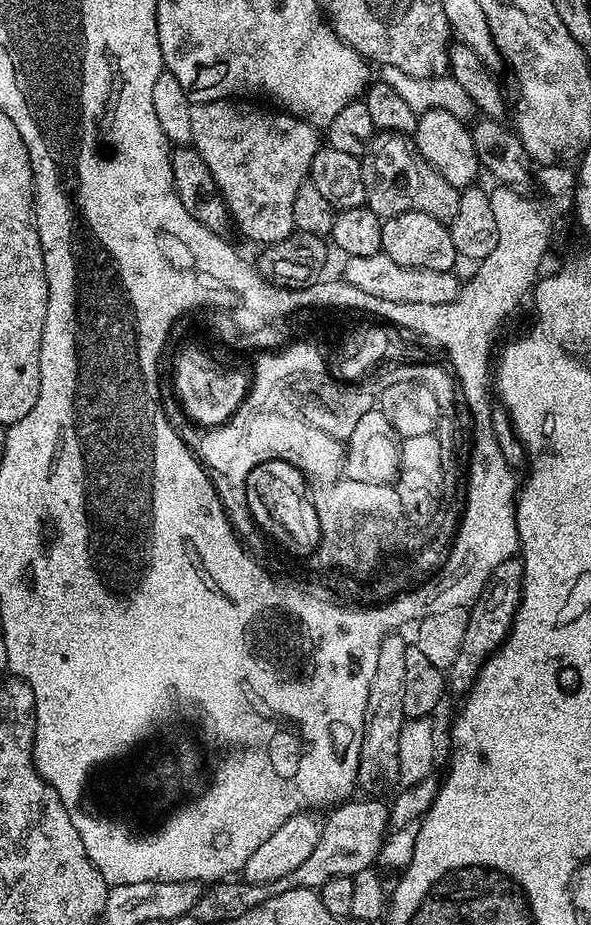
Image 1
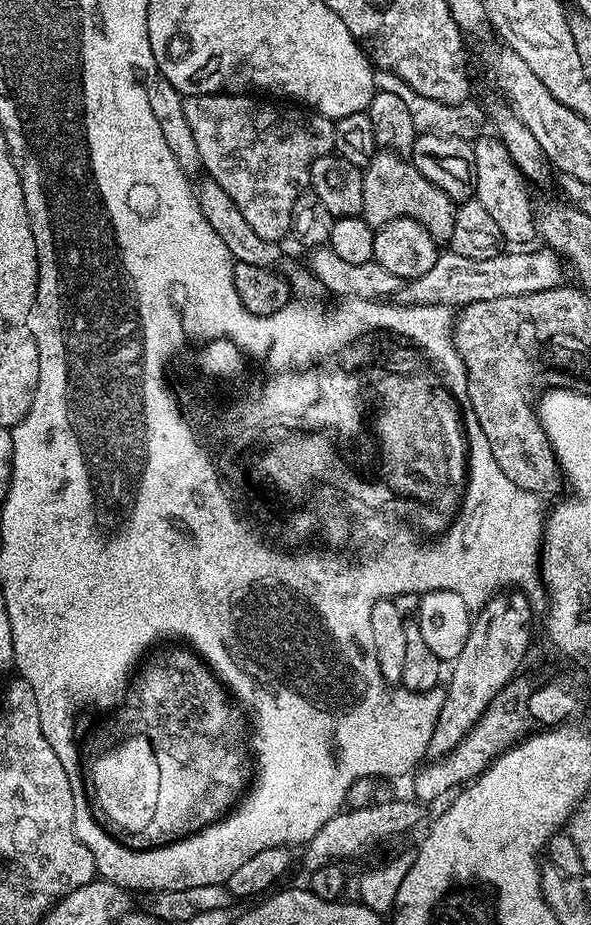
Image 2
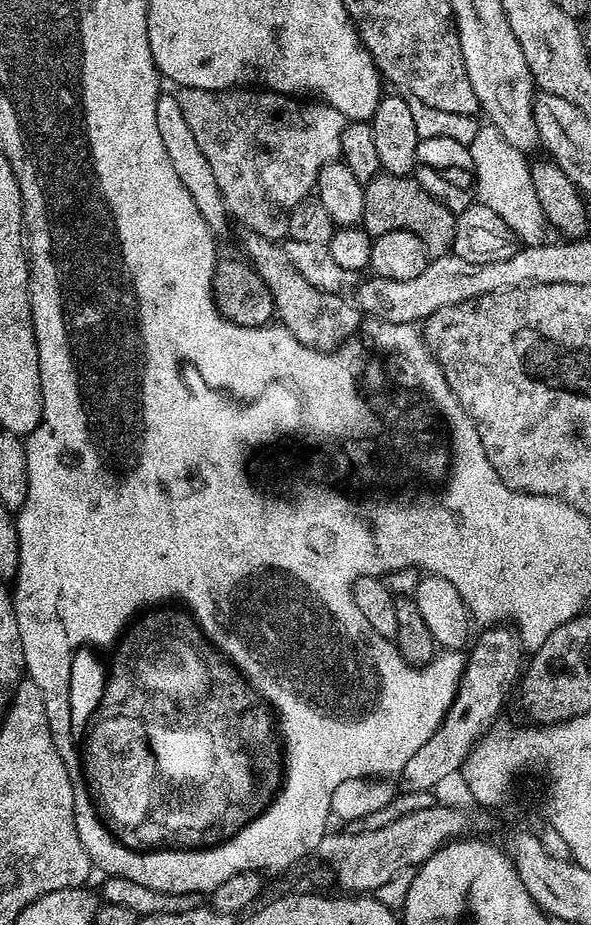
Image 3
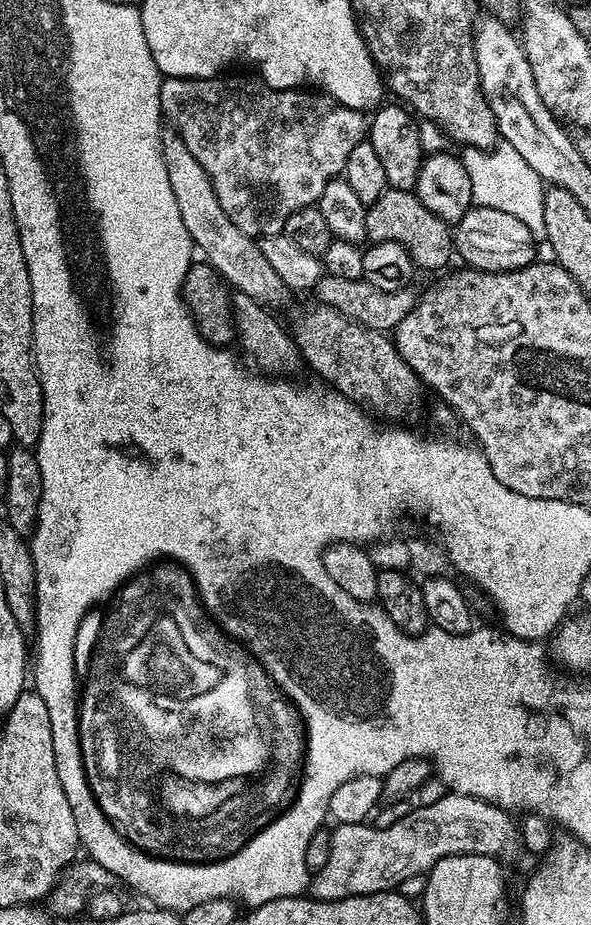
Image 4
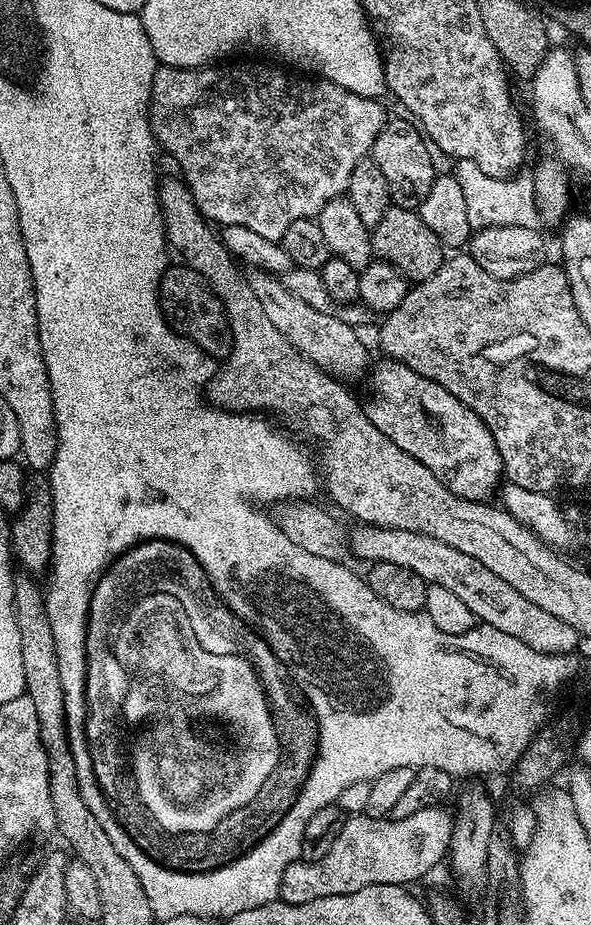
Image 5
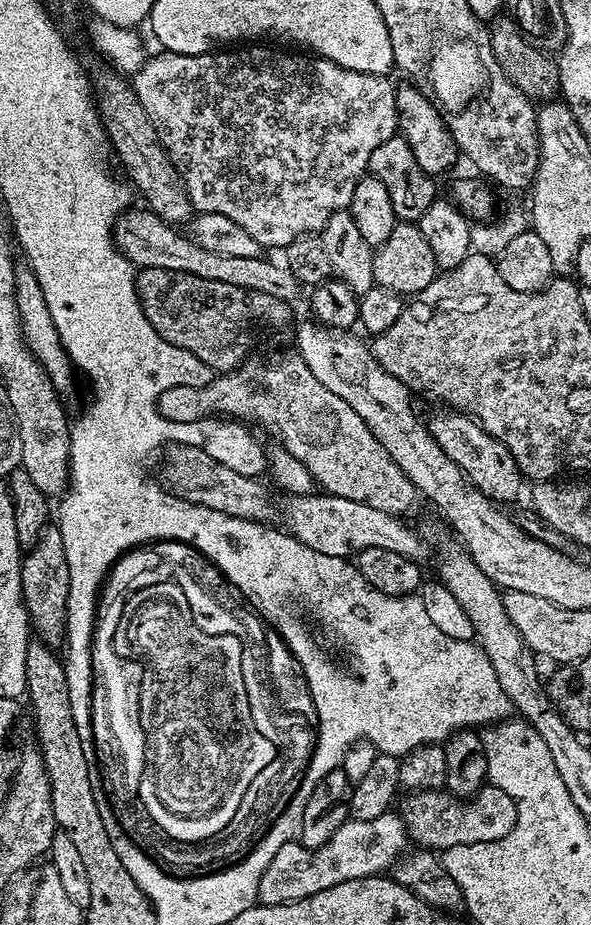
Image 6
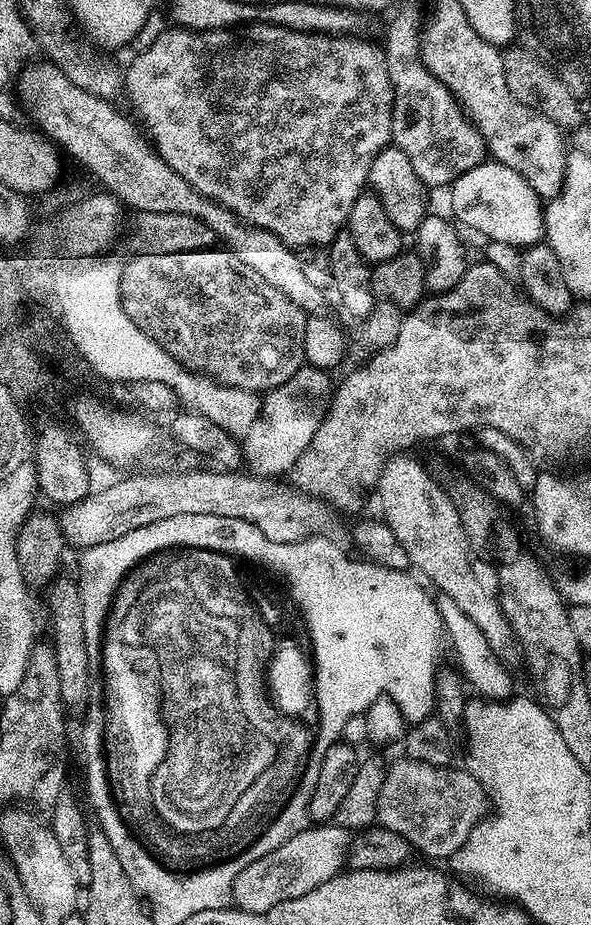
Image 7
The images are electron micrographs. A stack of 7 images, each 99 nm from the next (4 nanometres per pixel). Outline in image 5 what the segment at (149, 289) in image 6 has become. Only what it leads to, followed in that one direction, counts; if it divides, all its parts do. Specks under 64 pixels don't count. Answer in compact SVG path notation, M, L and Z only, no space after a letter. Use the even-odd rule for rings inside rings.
M169 266L160 279L160 309L165 320L187 340L193 340L203 352L213 358L227 357L232 348L232 334L228 330L228 315L222 302L212 293L211 286L187 266Z

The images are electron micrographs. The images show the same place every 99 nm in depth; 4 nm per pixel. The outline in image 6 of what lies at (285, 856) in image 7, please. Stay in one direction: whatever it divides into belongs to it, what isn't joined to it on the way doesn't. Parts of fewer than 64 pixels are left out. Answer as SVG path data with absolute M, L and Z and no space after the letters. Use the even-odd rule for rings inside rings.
M390 810L378 818L369 820L348 819L338 830L334 830L334 838L317 848L305 848L299 842L282 846L270 866L266 866L266 874L262 874L262 882L258 882L258 900L262 904L293 904L302 898L310 898L322 890L330 890L330 886L338 886L338 882L354 882L354 878L379 876L391 869L392 863L399 860L409 847L410 837L404 828L404 821L395 811Z

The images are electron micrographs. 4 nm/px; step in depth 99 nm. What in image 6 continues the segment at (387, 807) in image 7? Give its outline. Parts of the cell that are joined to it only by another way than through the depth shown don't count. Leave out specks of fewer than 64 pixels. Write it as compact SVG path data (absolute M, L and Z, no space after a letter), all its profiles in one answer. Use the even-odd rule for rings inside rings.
M490 782L481 788L484 789L477 794L476 800L459 800L458 797L451 796L448 790L416 790L405 798L404 805L398 808L398 815L404 821L409 837L419 847L429 850L506 838L506 834L514 830L518 818L514 798L510 798L506 790Z

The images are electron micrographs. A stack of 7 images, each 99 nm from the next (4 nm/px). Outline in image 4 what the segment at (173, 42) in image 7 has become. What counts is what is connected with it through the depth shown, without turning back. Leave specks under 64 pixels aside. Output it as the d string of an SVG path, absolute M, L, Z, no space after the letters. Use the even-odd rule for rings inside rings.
M177 76L161 79L160 111L182 142L186 142L190 154L198 158L202 170L206 170L218 203L226 210L226 218L242 234L253 238L278 235L283 233L286 218L294 210L316 204L322 190L326 190L326 182L343 173L350 150L367 137L369 121L361 109L342 106L333 96L325 96L319 90L270 88L259 78L224 79L187 80Z

